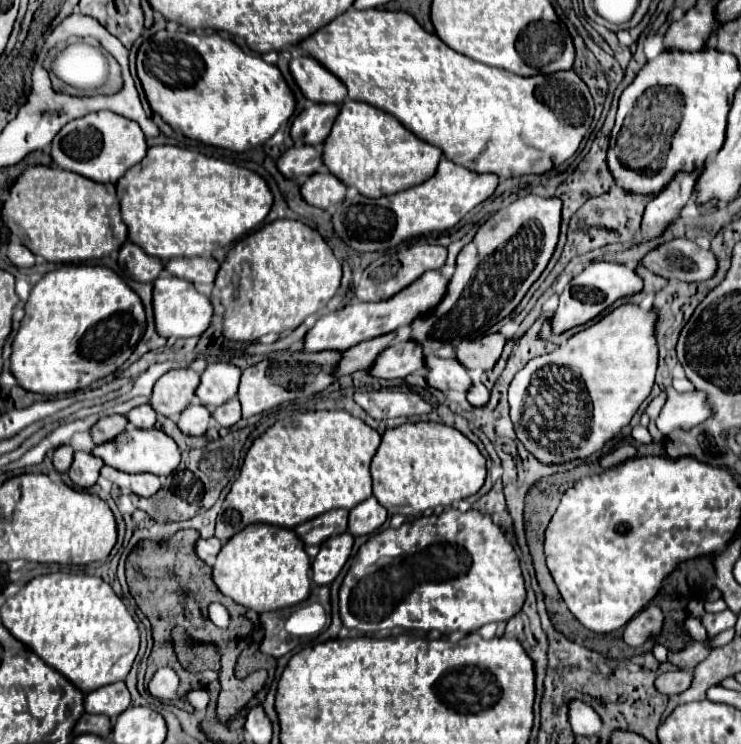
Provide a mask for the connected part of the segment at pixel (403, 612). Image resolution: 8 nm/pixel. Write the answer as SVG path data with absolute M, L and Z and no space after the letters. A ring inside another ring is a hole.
M446 509L440 515L430 515L430 517L420 517L420 519L410 519L406 523L402 523L398 529L388 527L380 533L376 533L374 537L370 537L358 551L358 555L352 559L350 571L342 581L340 587L340 615L342 615L342 623L348 629L358 629L362 633L372 631L392 631L396 627L402 629L412 629L412 631L440 631L444 635L450 635L454 631L478 631L482 625L486 623L498 623L498 621L508 621L512 619L524 605L526 601L526 587L524 587L524 577L522 577L522 569L520 569L520 561L518 555L512 547L512 543L506 539L502 527L498 527L490 515L482 515L476 509L470 509L466 513L458 511L458 509Z

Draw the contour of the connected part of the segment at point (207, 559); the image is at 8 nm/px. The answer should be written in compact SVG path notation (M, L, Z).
M216 537L198 539L198 543L196 543L196 553L198 553L198 557L200 557L204 563L208 563L208 565L214 563L214 559L216 559L216 555L218 555L220 549L222 549L222 543L220 543L220 539L216 539Z

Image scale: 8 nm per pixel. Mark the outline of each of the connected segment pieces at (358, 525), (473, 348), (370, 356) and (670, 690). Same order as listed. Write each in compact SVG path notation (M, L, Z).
M370 497L370 499L358 503L350 511L348 531L352 535L368 535L368 533L374 533L376 529L380 529L386 519L388 519L388 511L374 497Z
M492 333L478 341L460 343L456 347L456 357L466 367L472 382L474 382L472 376L474 369L481 372L490 371L494 367L494 363L500 359L502 347L504 347L504 335Z
M388 333L388 335L382 335L378 339L368 339L368 341L362 341L350 349L346 349L342 353L342 363L338 363L338 375L334 375L336 379L344 377L344 375L350 375L354 371L360 371L360 369L368 369L372 367L372 363L376 361L378 353L396 337L396 333Z
M668 671L656 679L656 687L664 695L678 695L678 693L686 691L690 687L690 683L692 683L690 671Z

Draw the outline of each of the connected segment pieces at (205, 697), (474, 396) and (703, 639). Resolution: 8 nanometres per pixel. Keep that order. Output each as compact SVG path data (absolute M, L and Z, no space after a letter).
M198 689L198 691L190 691L186 695L186 699L194 705L196 711L204 711L209 704L209 694L204 689Z
M474 383L470 389L468 389L468 401L472 403L472 405L484 405L486 401L488 401L488 389L482 385L482 383Z
M687 618L685 621L685 627L692 639L704 644L709 651L713 649L708 641L707 632L699 619Z

